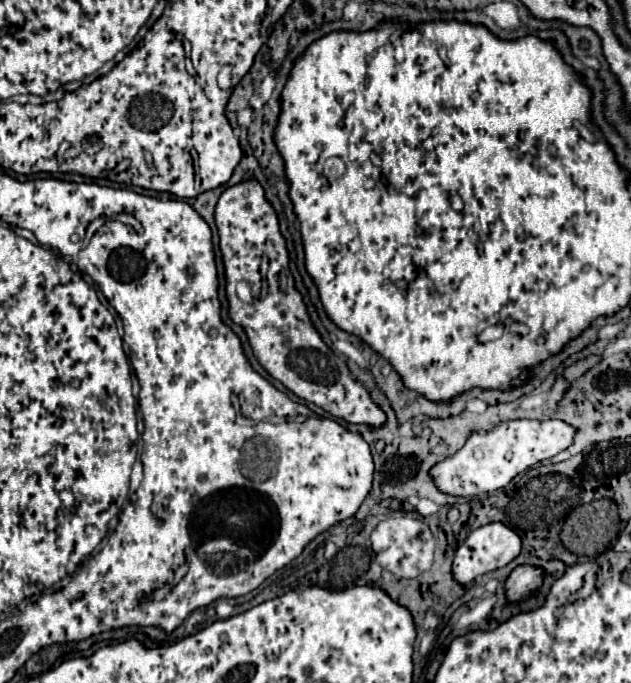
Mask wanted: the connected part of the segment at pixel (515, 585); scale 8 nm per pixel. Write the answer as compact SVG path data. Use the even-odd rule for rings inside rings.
M518 566L506 580L506 596L512 602L518 602L530 592L538 590L542 584L542 570L532 566Z

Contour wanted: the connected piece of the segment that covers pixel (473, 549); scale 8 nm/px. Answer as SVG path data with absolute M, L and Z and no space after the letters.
M490 522L486 526L480 526L478 530L470 532L470 536L458 546L452 574L460 584L468 584L476 576L482 576L490 570L506 566L508 562L512 562L520 554L520 550L522 550L522 540L510 526L506 526L502 522Z

